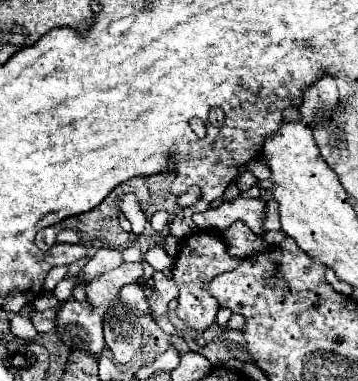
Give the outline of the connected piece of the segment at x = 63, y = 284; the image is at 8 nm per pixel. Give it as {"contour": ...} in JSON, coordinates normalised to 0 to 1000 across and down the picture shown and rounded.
{"contour":[[[173,732],[162,748],[156,748],[156,759],[151,759],[151,774],[156,774],[156,785],[201,785],[201,748],[207,748],[207,732]]]}

